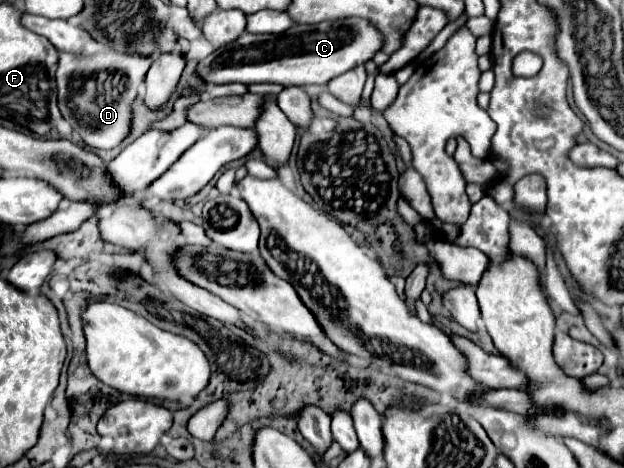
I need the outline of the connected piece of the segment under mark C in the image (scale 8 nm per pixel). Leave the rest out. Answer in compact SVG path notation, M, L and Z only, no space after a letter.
M347 17L313 25L293 25L281 35L241 35L233 45L213 51L197 65L209 83L281 83L289 85L327 85L341 73L359 67L375 57L383 47L383 33L367 19Z

